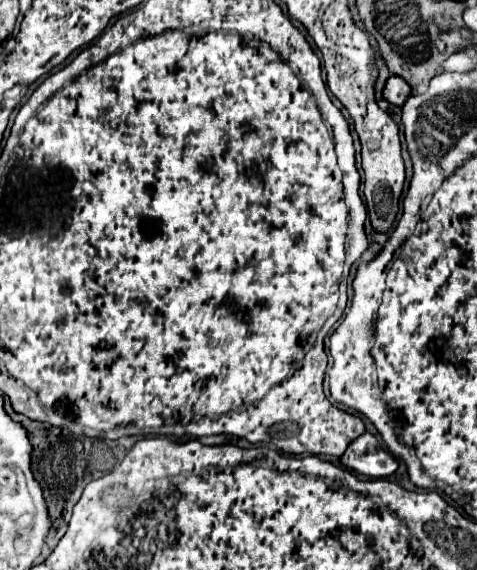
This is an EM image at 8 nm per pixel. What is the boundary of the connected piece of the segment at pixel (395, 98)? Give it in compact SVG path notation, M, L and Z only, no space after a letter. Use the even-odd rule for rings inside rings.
M390 75L386 85L384 85L384 91L382 91L382 97L394 105L402 105L406 101L406 97L410 95L410 85L398 77L398 75Z

